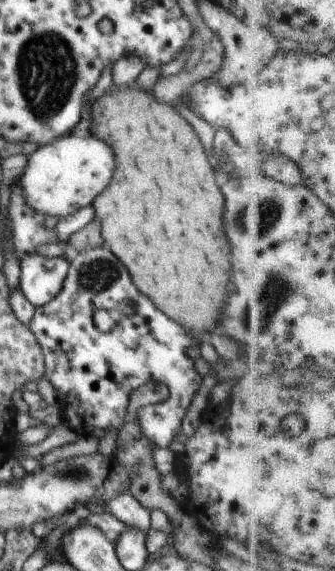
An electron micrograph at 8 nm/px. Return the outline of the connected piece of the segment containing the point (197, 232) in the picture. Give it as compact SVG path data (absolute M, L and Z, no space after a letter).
M136 81L130 86L117 86L115 89L111 88L107 90L101 97L98 97L92 102L92 119L95 123L93 129L93 135L97 139L103 139L113 151L115 151L115 175L109 183L109 187L100 193L92 203L95 211L95 217L99 219L102 225L102 236L106 241L106 247L113 251L121 261L123 265L129 269L131 273L131 279L133 283L137 285L137 289L141 293L145 293L147 297L153 299L153 303L171 319L179 321L184 325L187 334L191 334L196 341L201 342L199 335L209 329L211 325L215 325L217 317L219 317L219 311L223 307L223 301L227 297L227 281L229 281L229 271L231 271L231 261L229 261L229 243L227 243L227 237L225 237L225 231L223 231L223 195L215 183L215 175L213 175L213 169L211 169L211 163L203 151L203 145L197 137L197 133L193 131L193 127L189 125L189 122L181 116L179 111L173 105L168 103L161 103L153 95L153 90L148 91L145 88L137 86Z

